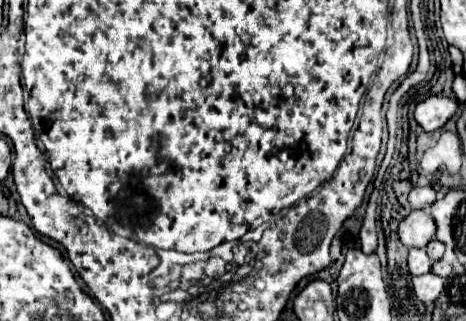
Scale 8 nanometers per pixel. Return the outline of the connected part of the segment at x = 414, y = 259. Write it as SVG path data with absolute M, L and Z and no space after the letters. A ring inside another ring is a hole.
M410 249L408 267L410 267L410 273L412 273L412 275L428 273L430 267L432 267L432 263L434 263L434 261L426 255L426 249Z

